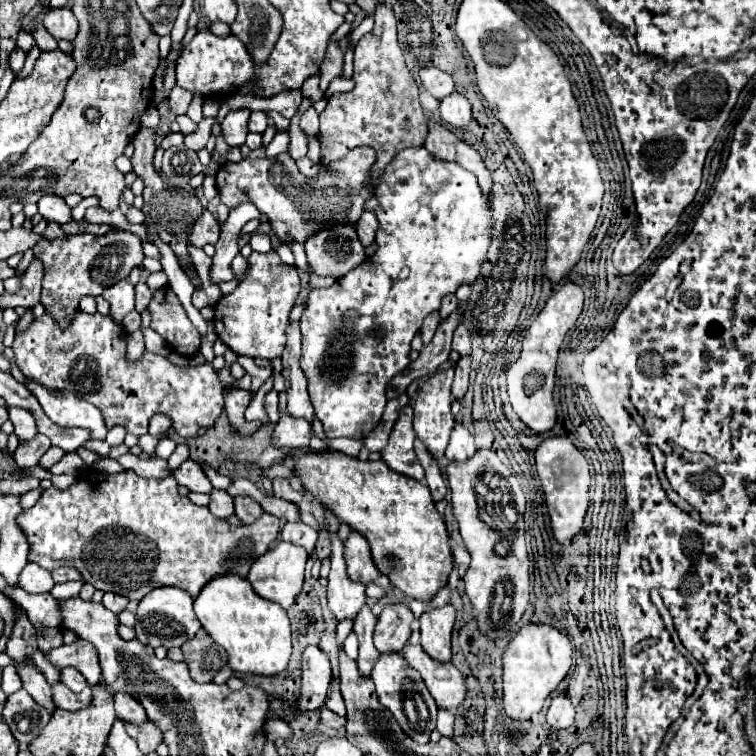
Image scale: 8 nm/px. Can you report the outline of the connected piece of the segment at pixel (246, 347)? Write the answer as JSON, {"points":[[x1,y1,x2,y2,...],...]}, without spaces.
{"points":[[251,252,247,278,237,284,231,294,221,296,215,304,215,332,235,352,251,358,279,358,285,348,285,326,295,306,301,280,295,266,283,264,277,252]]}

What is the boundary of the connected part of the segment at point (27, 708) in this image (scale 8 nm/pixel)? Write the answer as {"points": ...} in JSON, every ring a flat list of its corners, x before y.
{"points":[[17,690,15,694,7,696,3,716,17,742,25,744,37,738,51,720,49,710,39,702,35,702,25,690]]}

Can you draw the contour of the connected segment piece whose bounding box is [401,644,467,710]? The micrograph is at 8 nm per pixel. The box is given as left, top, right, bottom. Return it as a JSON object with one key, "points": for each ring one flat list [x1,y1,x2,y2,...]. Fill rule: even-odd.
{"points":[[407,644,401,652,407,658,407,662,421,672,421,678,439,708,451,710,465,704,467,700,465,678,451,662,439,662,429,658,419,644,417,646]]}

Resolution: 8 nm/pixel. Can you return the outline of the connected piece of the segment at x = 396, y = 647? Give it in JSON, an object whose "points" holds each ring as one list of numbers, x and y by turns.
{"points":[[389,604,383,608,375,626,375,646,379,652,399,652,409,636,415,616,405,604]]}

